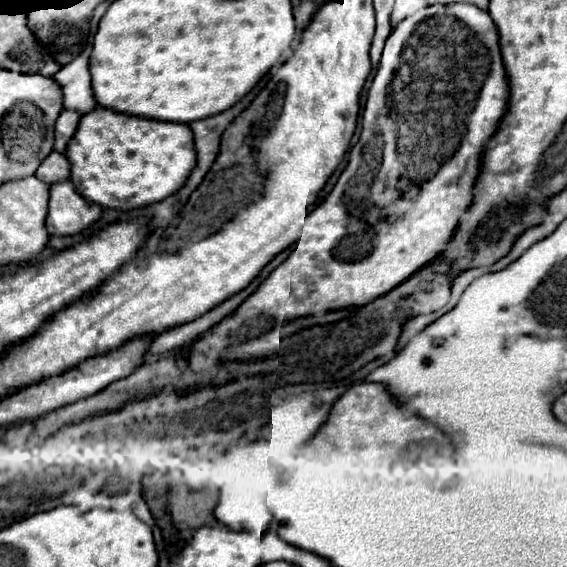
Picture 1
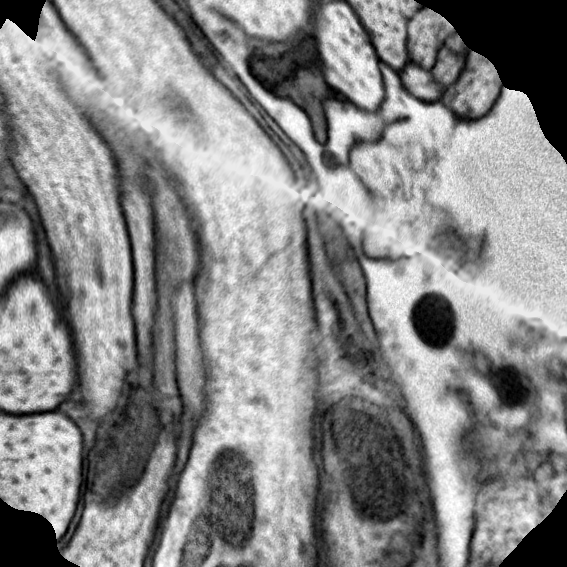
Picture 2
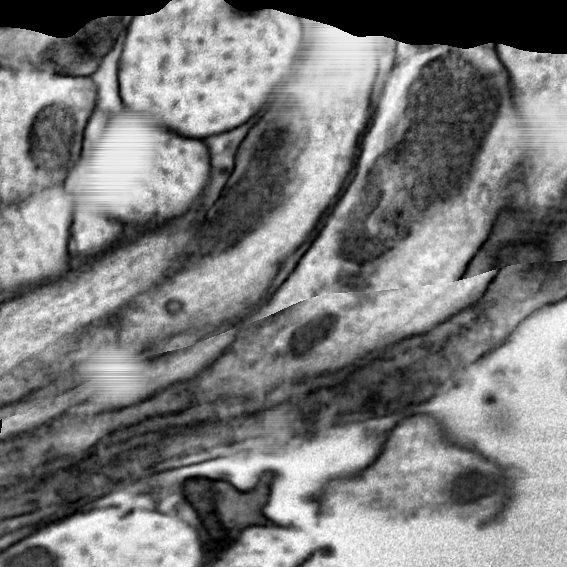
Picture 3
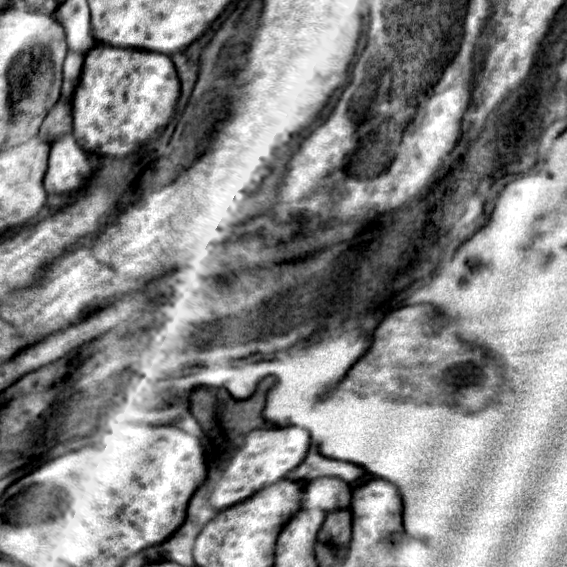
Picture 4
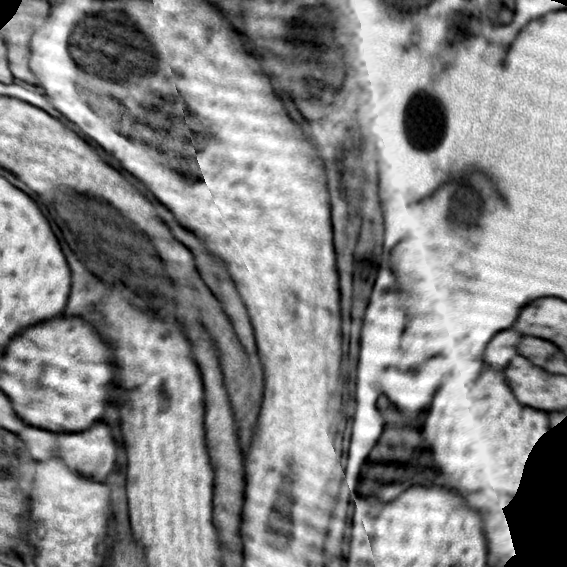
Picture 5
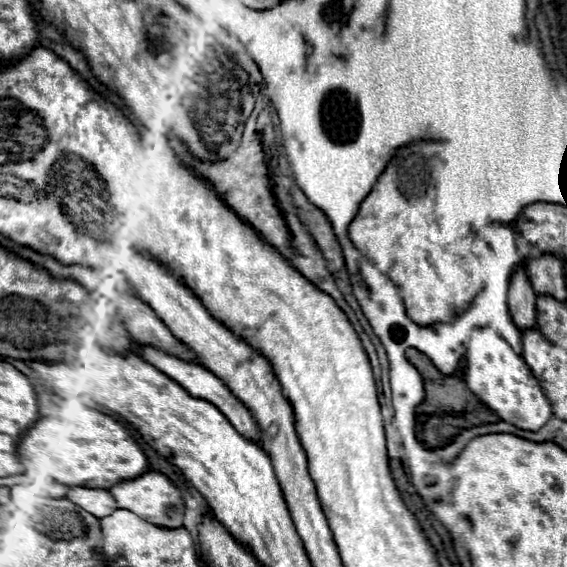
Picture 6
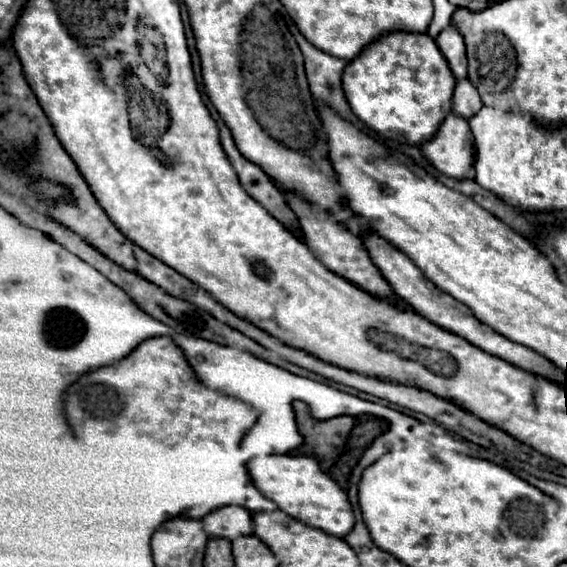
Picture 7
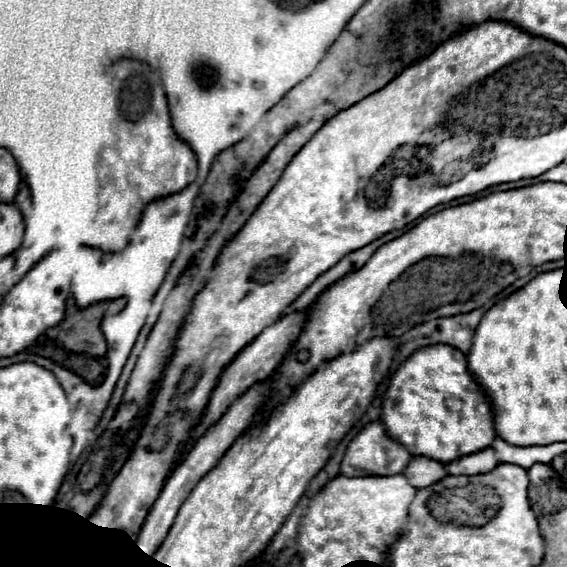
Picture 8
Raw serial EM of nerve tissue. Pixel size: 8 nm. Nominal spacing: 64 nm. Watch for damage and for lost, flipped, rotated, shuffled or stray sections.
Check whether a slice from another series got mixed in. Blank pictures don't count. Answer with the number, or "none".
none

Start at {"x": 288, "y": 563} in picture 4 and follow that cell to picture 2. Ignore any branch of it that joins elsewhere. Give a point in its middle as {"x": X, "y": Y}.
{"x": 427, "y": 31}

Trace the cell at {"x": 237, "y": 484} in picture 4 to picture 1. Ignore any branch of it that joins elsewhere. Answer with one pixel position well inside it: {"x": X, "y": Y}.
{"x": 217, "y": 558}

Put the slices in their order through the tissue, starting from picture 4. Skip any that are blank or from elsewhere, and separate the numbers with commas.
4, 1, 3, 8, 7, 5, 2, 6

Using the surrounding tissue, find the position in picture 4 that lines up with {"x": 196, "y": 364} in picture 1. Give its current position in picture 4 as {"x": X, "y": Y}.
{"x": 236, "y": 268}

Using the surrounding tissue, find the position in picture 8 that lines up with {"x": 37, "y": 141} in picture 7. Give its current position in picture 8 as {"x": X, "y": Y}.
{"x": 403, "y": 53}

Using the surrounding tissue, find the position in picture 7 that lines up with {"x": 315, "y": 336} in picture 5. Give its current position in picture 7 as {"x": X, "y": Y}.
{"x": 274, "y": 309}

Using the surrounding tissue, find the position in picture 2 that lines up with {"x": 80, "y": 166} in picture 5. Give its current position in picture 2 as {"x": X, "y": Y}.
{"x": 139, "y": 508}

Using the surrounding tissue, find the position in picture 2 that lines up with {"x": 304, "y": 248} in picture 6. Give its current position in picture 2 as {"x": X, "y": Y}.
{"x": 330, "y": 279}

